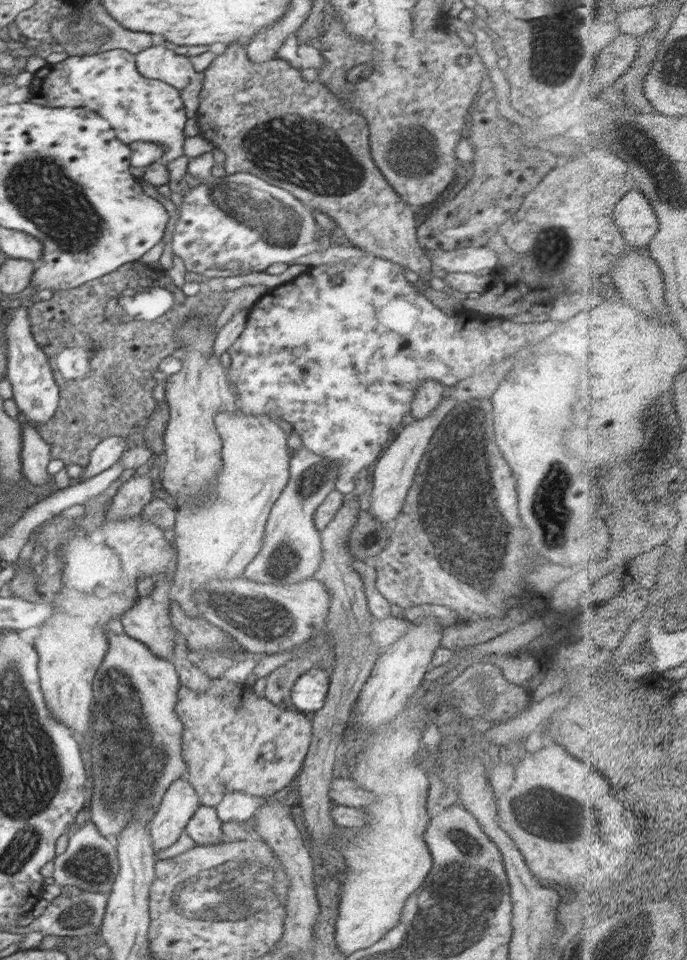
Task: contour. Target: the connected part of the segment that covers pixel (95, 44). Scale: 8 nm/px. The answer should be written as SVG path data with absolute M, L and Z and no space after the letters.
M100 14L95 19L82 18L76 23L73 23L69 17L61 16L60 18L52 18L49 27L55 42L61 44L70 57L94 55L116 49L126 50L136 55L153 46L152 34L133 32L133 30L125 29L119 24L115 25L115 20L109 14Z

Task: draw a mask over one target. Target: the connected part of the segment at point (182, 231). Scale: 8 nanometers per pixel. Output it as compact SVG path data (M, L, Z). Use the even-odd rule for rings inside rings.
M234 172L225 177L214 176L212 180L187 190L183 195L179 212L172 248L174 254L182 258L188 272L226 278L262 272L272 264L292 262L301 256L319 251L320 242L316 240L316 231L319 227L312 216L312 209L292 193L272 186L249 172Z

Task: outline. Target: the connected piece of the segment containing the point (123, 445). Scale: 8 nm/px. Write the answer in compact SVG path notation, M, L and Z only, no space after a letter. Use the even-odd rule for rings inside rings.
M113 436L101 441L94 450L89 451L90 462L83 469L81 481L100 474L120 461L128 448L128 438Z

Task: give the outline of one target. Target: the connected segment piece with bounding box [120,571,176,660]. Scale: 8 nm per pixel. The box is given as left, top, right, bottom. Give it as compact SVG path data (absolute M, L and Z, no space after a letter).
M173 571L170 575L153 574L154 589L146 596L141 597L132 609L120 616L124 632L128 636L143 642L157 657L172 660L175 646L176 629L171 623L171 603L174 586L172 582Z

